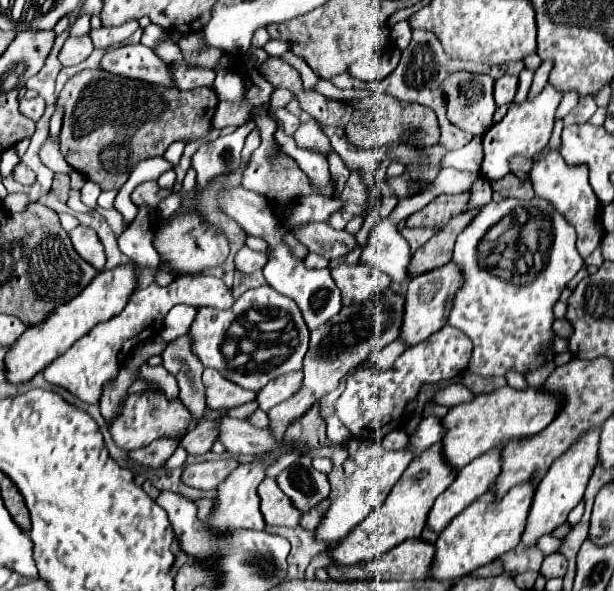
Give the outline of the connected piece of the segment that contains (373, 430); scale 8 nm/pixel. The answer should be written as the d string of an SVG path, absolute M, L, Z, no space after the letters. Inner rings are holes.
M445 325L437 335L433 335L425 343L409 347L407 353L403 353L393 363L391 371L367 367L347 375L347 387L335 401L335 415L351 431L353 437L381 443L389 431L401 427L407 403L419 395L423 385L449 381L469 367L471 349L473 349L471 339L465 333L449 329L449 325Z

